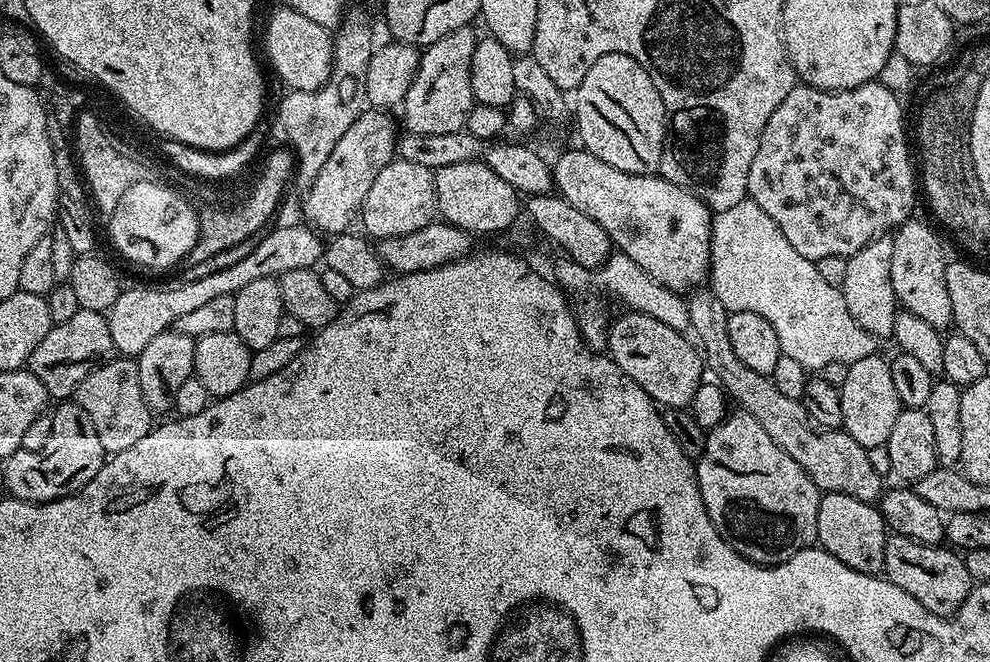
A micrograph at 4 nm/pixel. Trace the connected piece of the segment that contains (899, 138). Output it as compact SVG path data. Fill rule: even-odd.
M803 82L797 83L794 90L790 90L790 94L786 94L786 98L778 105L778 110L774 110L774 114L770 114L770 122L766 122L766 130L762 130L762 138L758 146L758 154L754 154L754 162L750 162L750 174L748 175L748 195L747 199L753 200L758 206L762 206L762 210L766 210L766 214L770 214L770 218L774 218L774 222L778 222L778 230L782 230L782 234L786 234L786 242L790 242L790 246L794 246L794 250L798 250L798 254L802 254L802 258L810 261L821 260L822 258L834 258L835 256L852 256L858 250L862 250L862 246L866 246L871 240L875 240L878 236L891 233L893 230L905 224L907 220L913 219L916 208L916 192L918 196L918 176L916 180L916 172L912 169L912 156L908 153L908 140L910 144L910 136L904 133L904 108L900 105L901 97L897 93L886 90L886 86L882 86L879 82L871 84L863 84L857 88L847 88L841 92L827 92L821 88L812 88L809 84Z

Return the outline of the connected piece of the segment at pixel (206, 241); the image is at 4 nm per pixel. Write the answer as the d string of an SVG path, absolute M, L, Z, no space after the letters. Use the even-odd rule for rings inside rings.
M272 152L266 162L272 166L270 174L260 177L252 186L246 198L232 208L220 206L200 206L197 211L197 233L194 246L184 259L185 266L192 268L200 266L212 258L240 245L248 238L253 239L268 225L268 220L273 216L278 202L284 192L286 182L294 172L294 158L291 153Z

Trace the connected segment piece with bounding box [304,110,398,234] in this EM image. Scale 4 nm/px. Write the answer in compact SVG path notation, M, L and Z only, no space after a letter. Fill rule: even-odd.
M364 110L354 123L348 127L346 134L338 138L330 158L318 172L318 178L307 185L304 196L304 216L309 225L321 234L339 234L347 232L360 215L360 208L366 202L374 178L397 155L396 141L398 131L389 113L384 110Z

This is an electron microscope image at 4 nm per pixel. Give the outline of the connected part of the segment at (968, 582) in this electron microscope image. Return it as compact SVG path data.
M895 534L889 535L886 542L883 575L894 582L894 586L906 590L910 598L918 598L926 610L946 617L953 616L958 611L974 587L970 570L966 570L963 555L959 551L940 544L923 544L908 536Z

